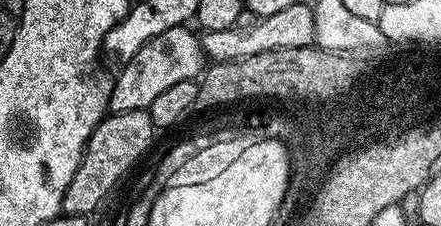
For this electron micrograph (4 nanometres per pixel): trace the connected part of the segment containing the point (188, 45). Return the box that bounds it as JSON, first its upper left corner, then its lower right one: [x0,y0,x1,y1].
[109,25,208,113]

